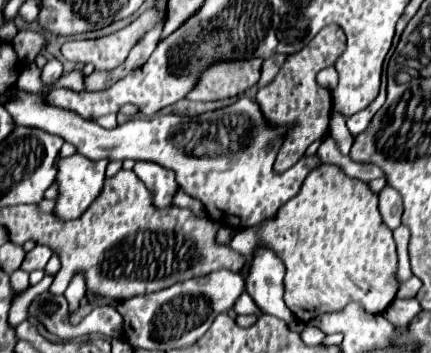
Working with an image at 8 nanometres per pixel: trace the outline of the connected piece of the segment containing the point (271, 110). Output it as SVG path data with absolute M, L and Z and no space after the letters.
M330 24L324 30L320 30L316 38L310 44L306 44L300 52L288 56L288 60L284 62L284 68L280 68L280 72L274 76L272 84L258 90L256 102L260 104L264 116L272 124L296 124L292 130L287 132L288 138L284 140L278 152L278 158L274 164L276 172L284 172L292 164L296 164L304 156L306 148L328 132L328 124L332 116L332 96L328 90L324 90L316 82L316 74L322 68L332 66L336 58L340 56L340 52L344 52L344 48L346 48L344 32L340 32L340 26Z

